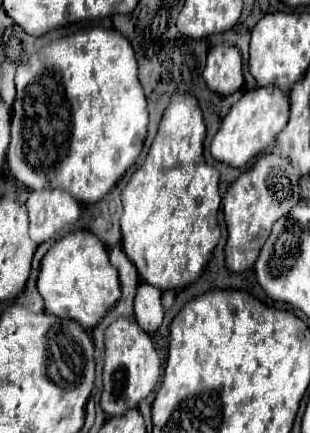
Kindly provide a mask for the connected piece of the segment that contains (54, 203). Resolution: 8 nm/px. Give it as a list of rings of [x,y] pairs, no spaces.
[[[49,188],[29,192],[27,212],[31,220],[31,240],[41,244],[53,238],[65,224],[75,222],[81,214],[81,206],[67,190]]]

